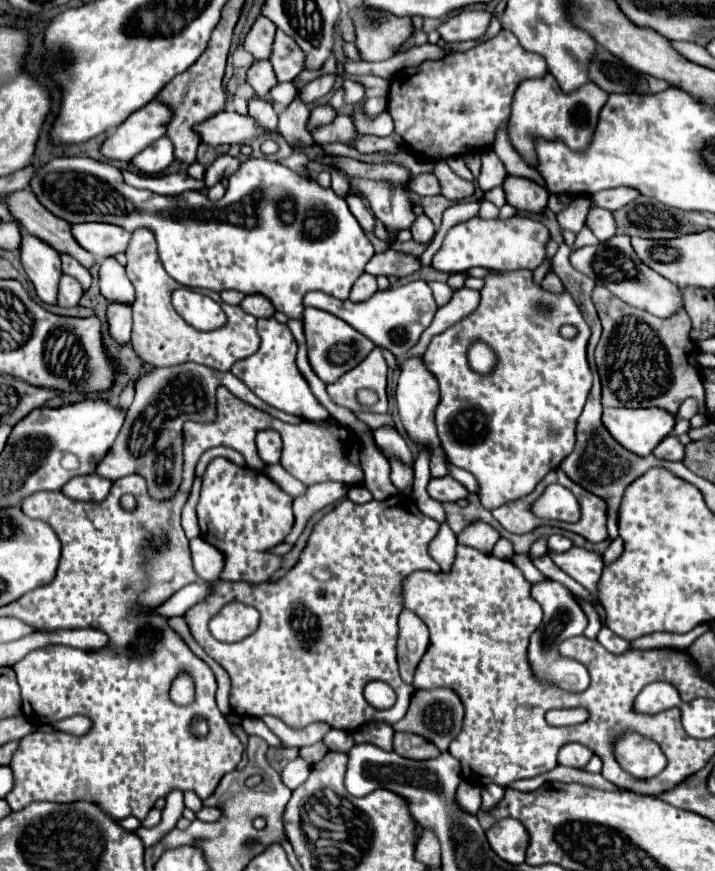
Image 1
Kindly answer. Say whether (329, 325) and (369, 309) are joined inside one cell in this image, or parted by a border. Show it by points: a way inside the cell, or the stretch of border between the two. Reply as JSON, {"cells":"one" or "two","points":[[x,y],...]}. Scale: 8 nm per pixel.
{"cells":"two","points":[[305,307],[319,308],[341,318],[344,322],[350,324],[352,328],[361,332],[366,338],[372,340],[375,347]]}

